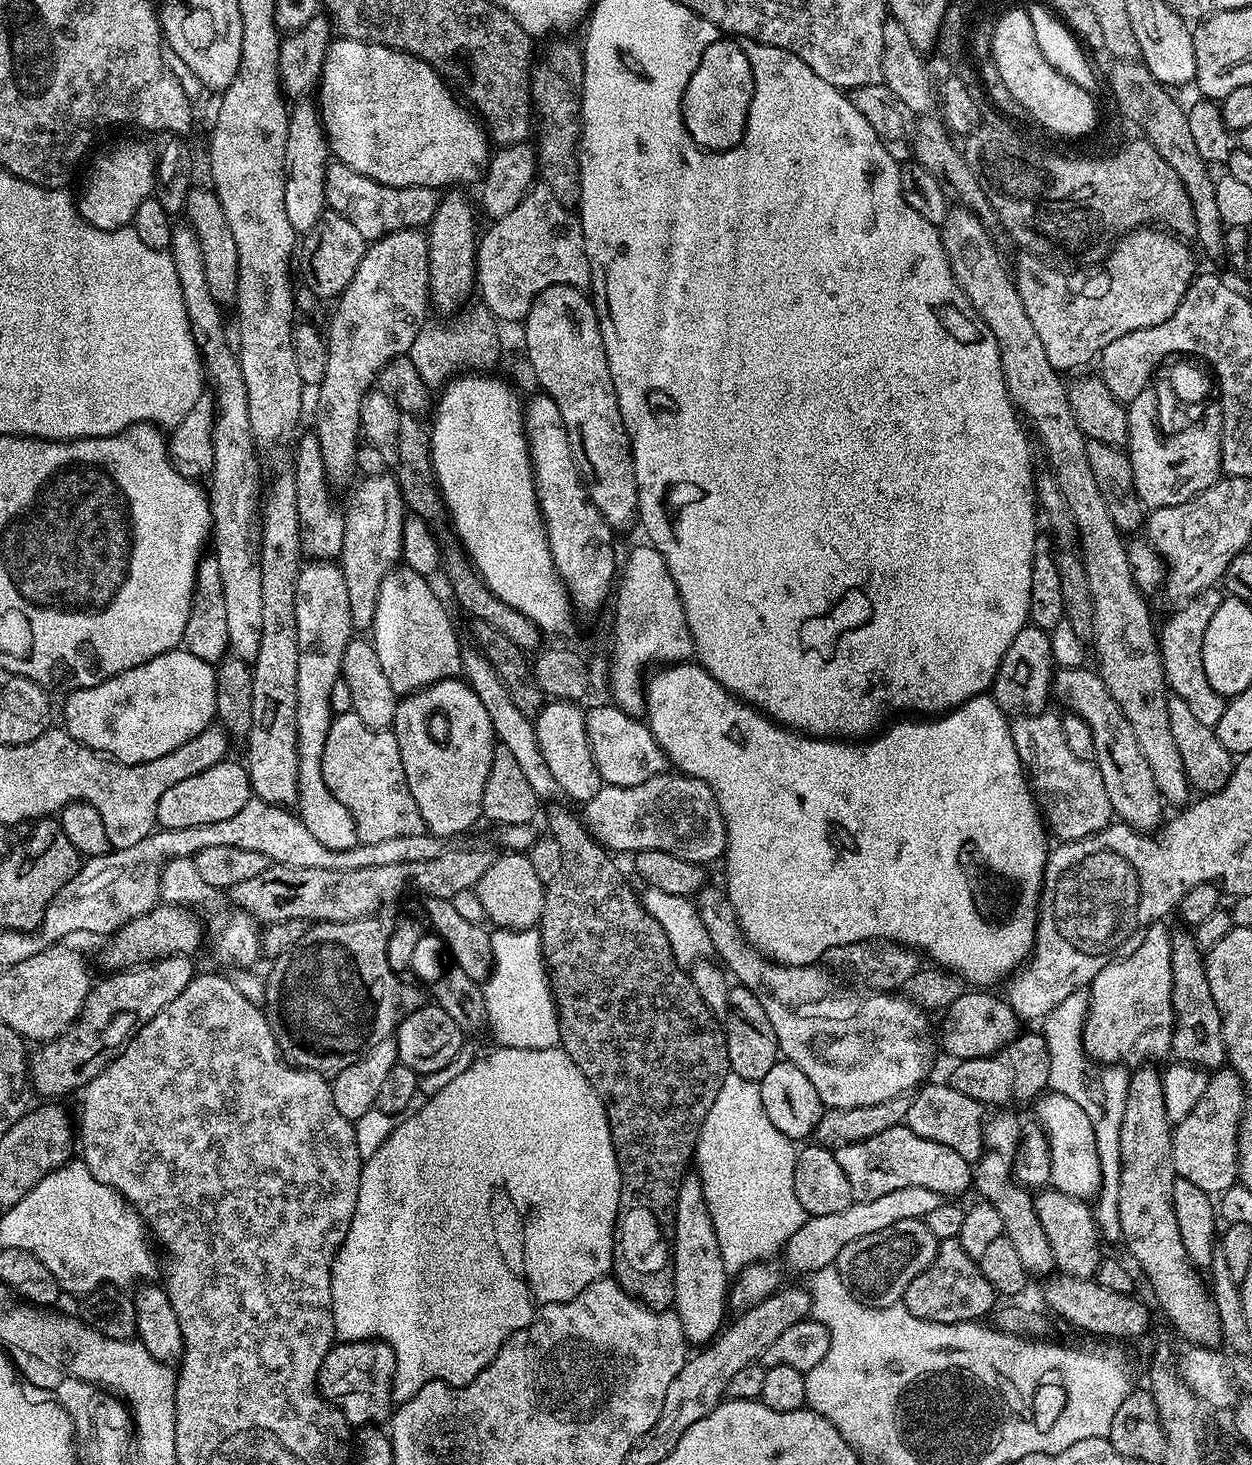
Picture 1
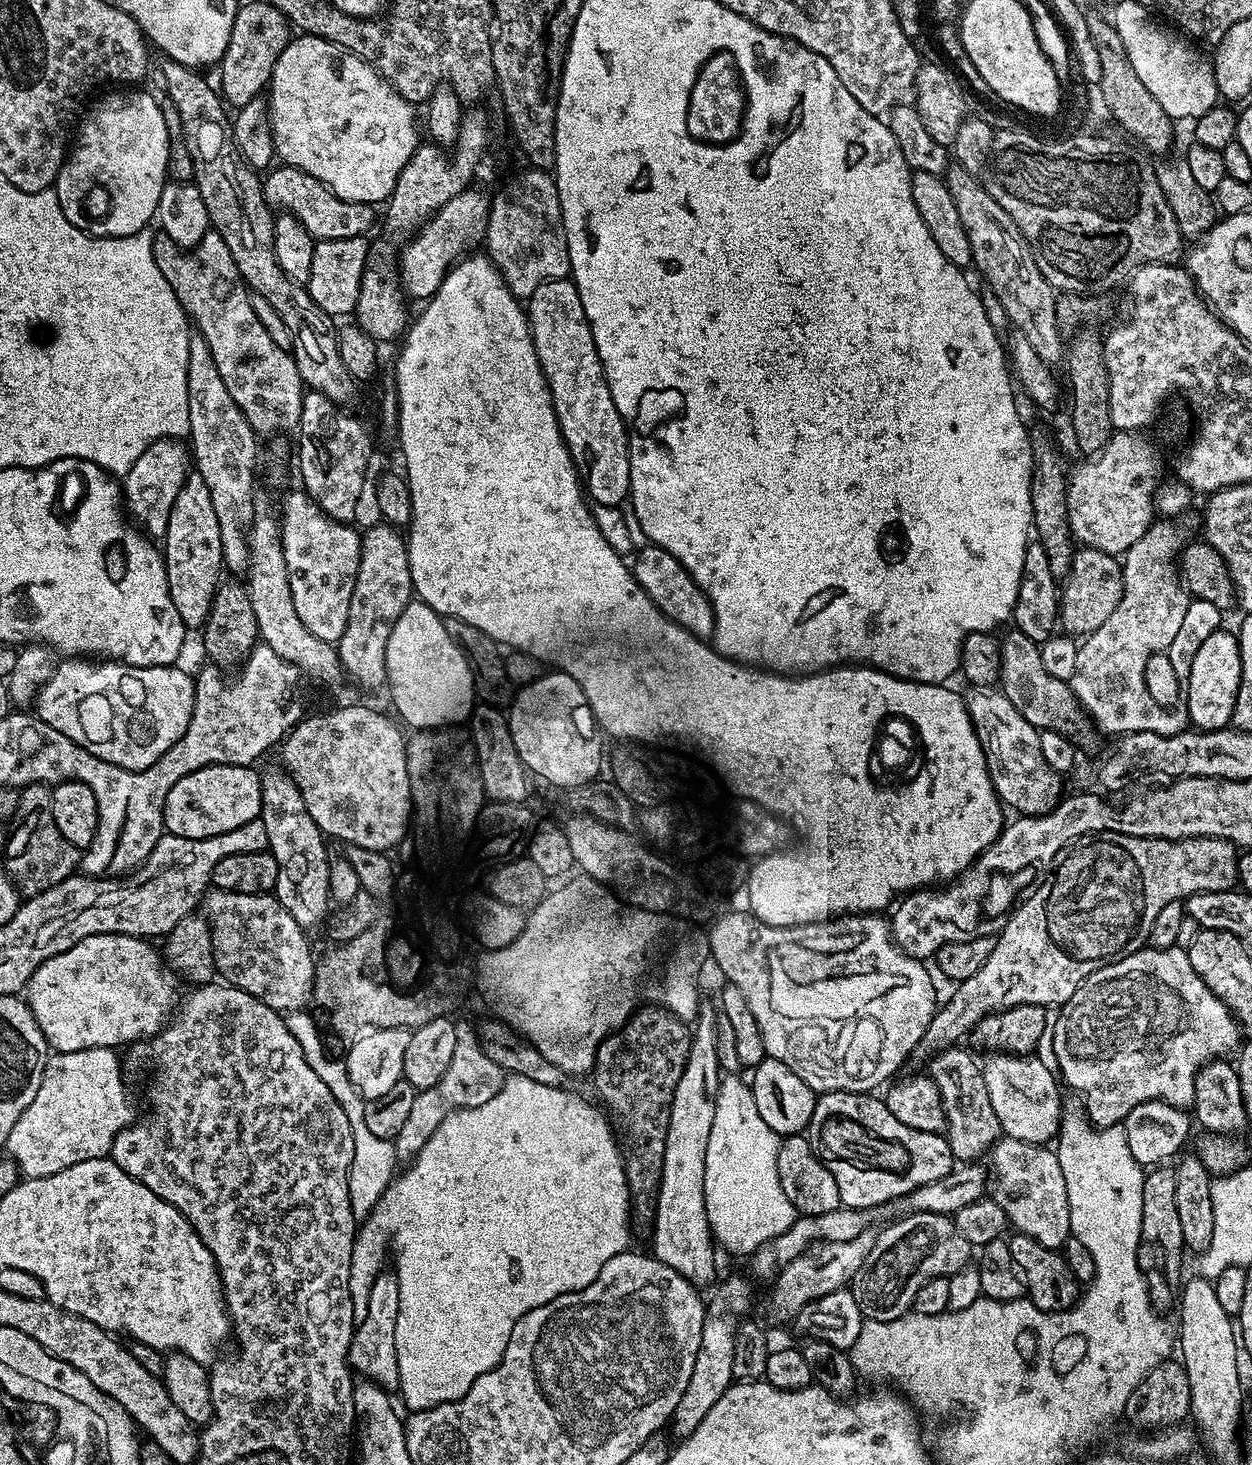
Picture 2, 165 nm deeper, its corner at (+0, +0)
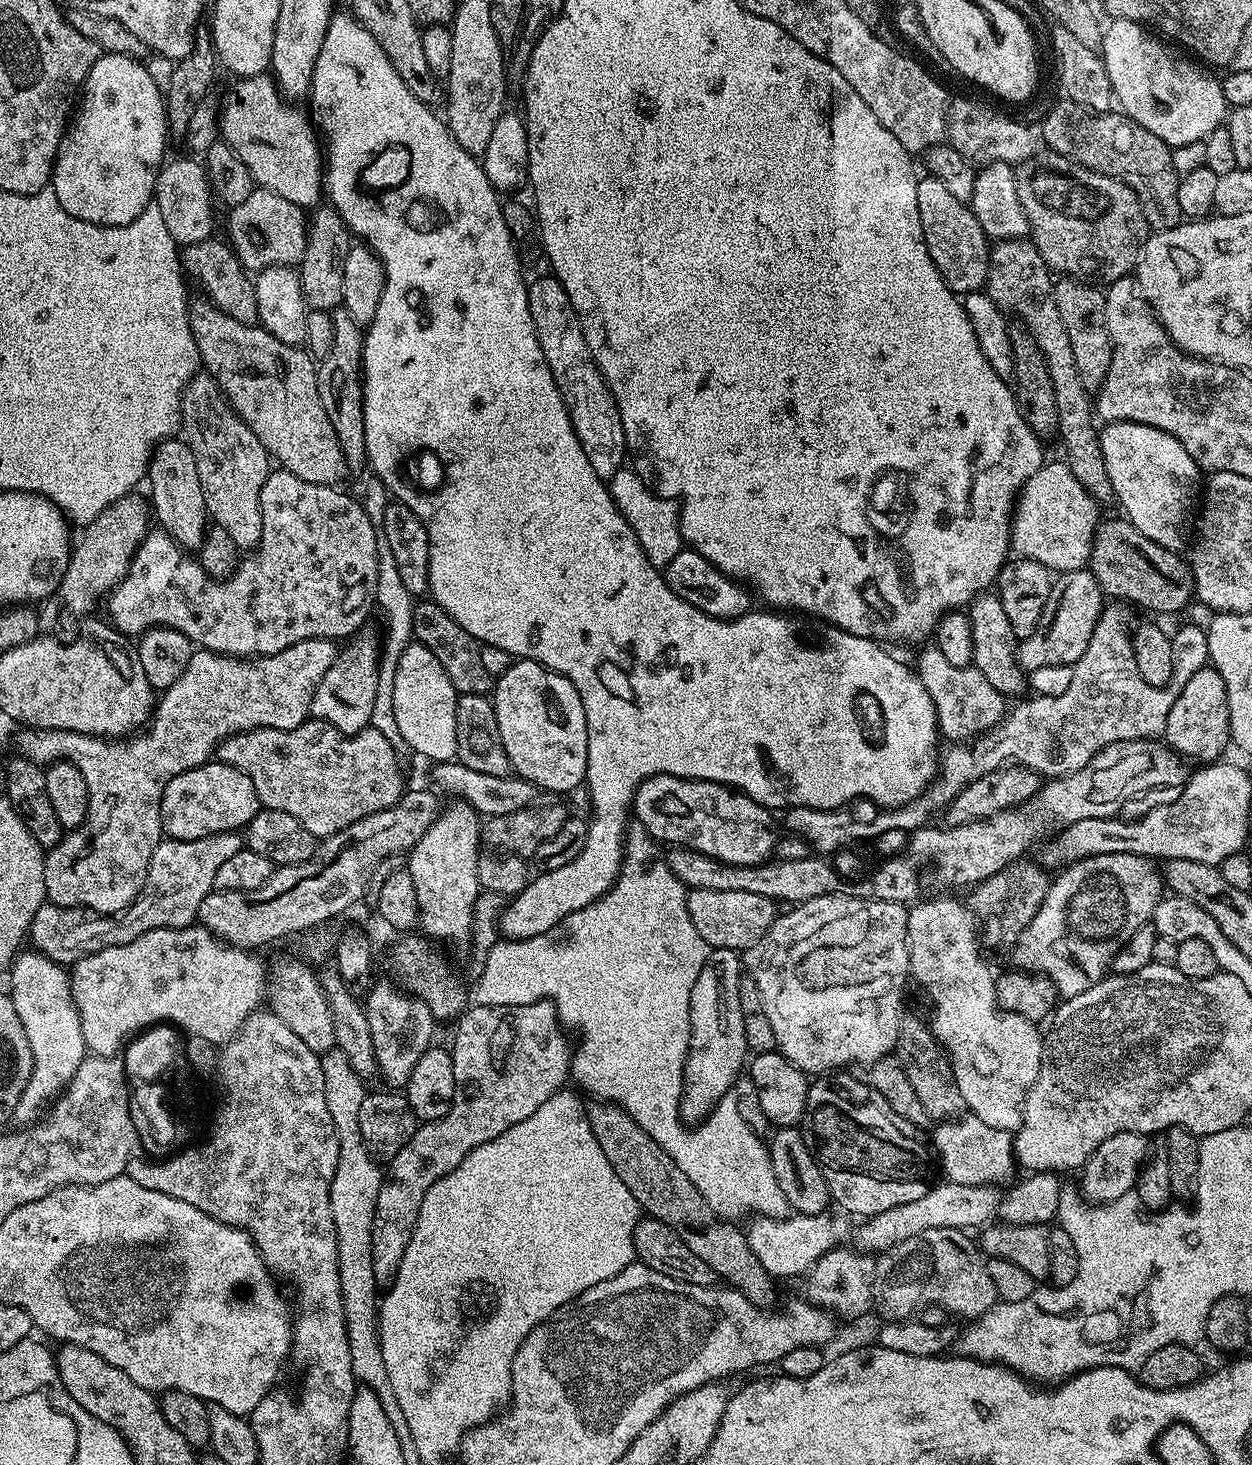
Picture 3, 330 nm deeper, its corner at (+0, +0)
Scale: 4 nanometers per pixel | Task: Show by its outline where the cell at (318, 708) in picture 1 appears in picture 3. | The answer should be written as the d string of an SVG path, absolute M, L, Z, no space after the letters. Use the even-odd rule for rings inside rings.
M283 470L269 471L266 482L262 486L262 538L256 545L254 551L239 561L232 575L227 578L217 578L208 576L206 570L201 566L199 559L192 560L187 551L175 544L170 538L170 534L163 530L149 531L139 548L132 556L132 565L129 566L126 575L121 578L120 583L108 593L106 605L108 604L108 616L111 627L125 637L133 636L139 638L152 628L173 628L178 630L184 637L191 640L197 649L205 652L219 652L222 656L238 656L241 658L252 658L258 656L269 656L278 654L290 646L294 646L303 640L313 640L322 638L333 642L343 641L351 638L365 627L364 622L376 601L376 583L378 582L378 553L375 545L374 526L370 524L363 503L352 496L347 496L344 492L339 492L339 487L331 484L315 484L314 482L302 482L294 474Z

